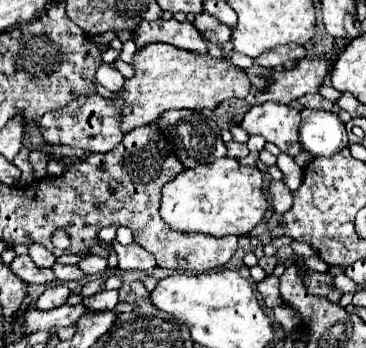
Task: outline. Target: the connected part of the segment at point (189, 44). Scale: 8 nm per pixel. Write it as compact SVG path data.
M174 17L170 21L142 21L142 25L134 31L134 43L136 47L146 47L150 43L168 43L196 55L208 53L208 47L194 23L178 23Z

